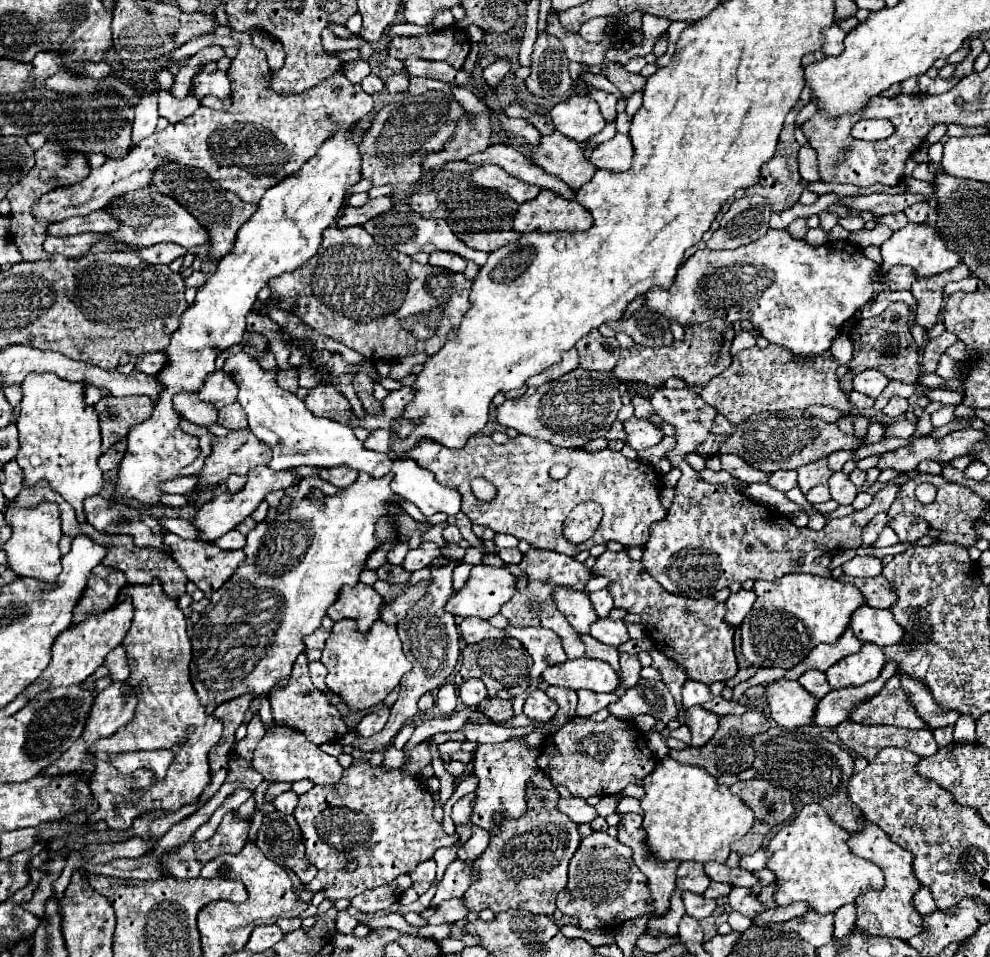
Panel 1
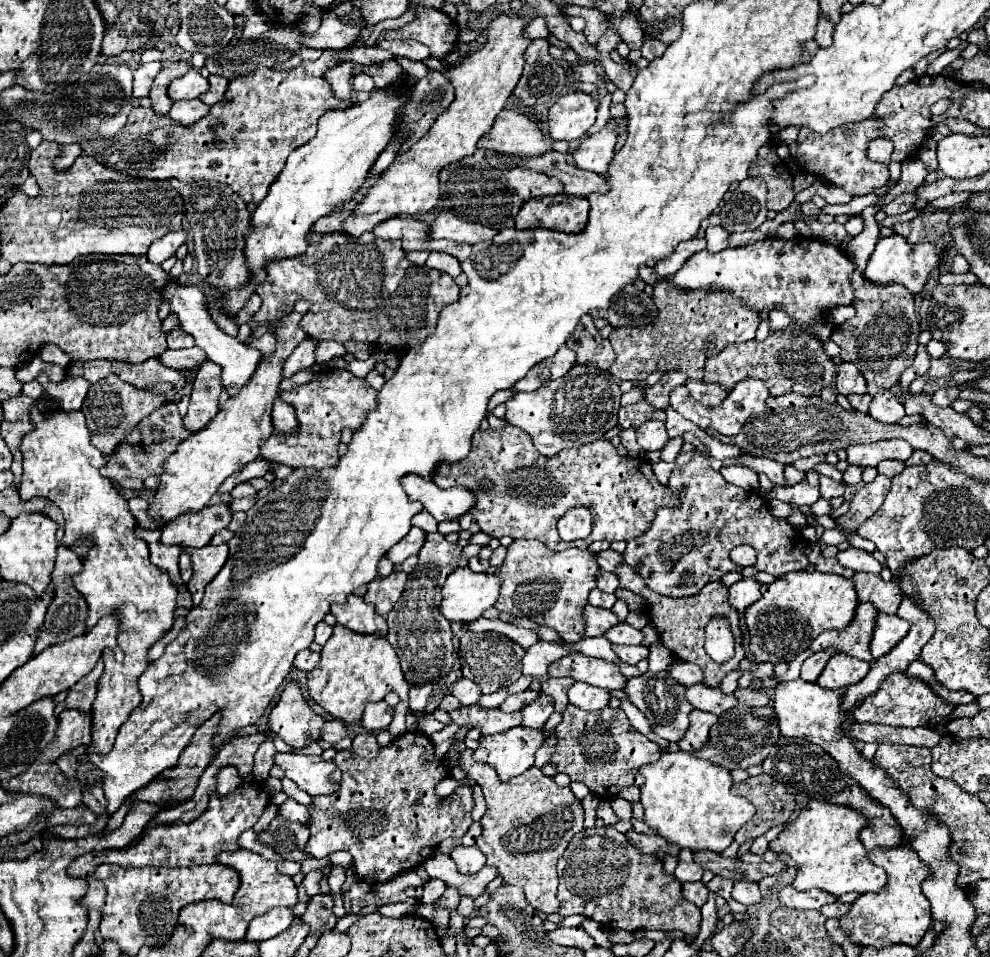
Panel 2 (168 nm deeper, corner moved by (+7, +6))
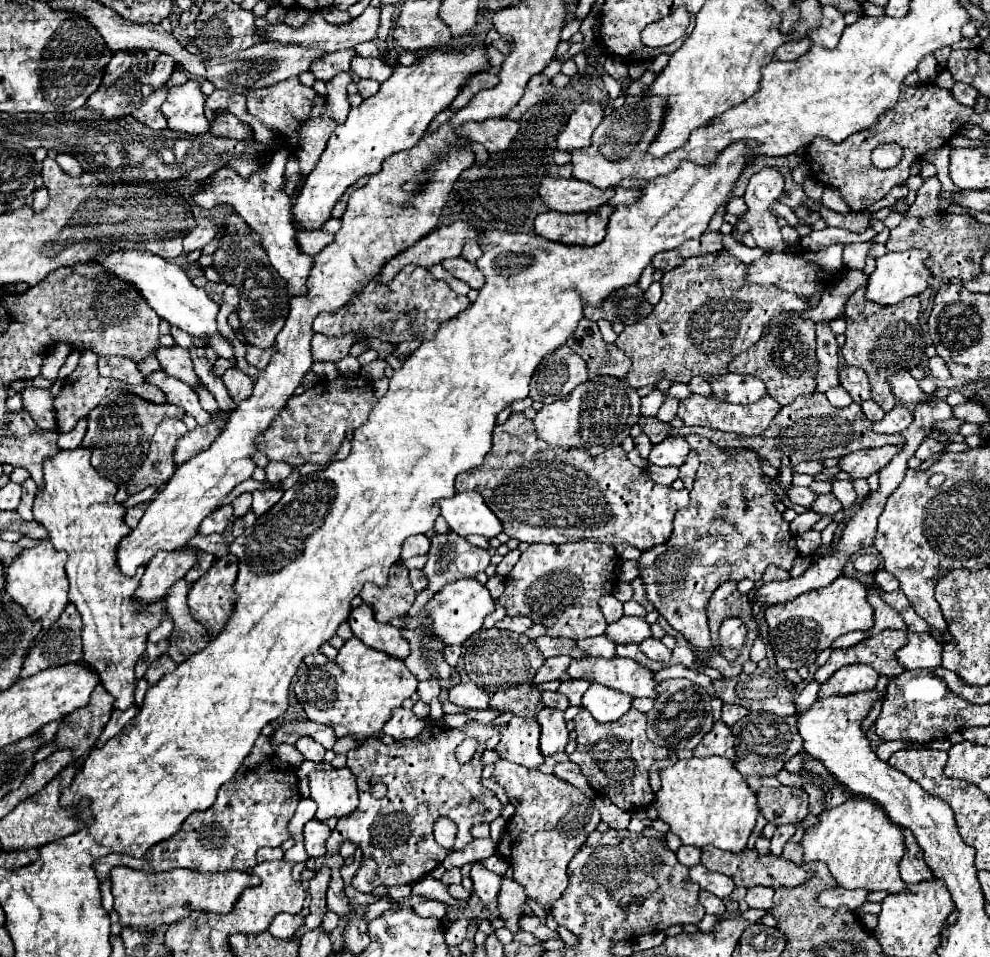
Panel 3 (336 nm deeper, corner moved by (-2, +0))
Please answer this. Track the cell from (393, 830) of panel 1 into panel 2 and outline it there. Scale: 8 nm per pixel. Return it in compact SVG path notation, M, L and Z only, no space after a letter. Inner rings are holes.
M420 730L404 732L388 746L380 746L374 734L362 732L352 740L352 746L348 750L336 752L332 760L342 770L342 784L334 796L318 796L314 798L314 804L308 806L312 814L308 828L312 836L306 844L306 854L312 854L314 858L324 858L336 850L348 850L356 862L358 878L368 884L382 884L402 872L420 866L434 854L434 848L442 840L450 836L464 836L468 826L472 824L470 812L474 800L472 788L468 784L462 784L454 790L452 802L436 796L434 788L440 780L450 776L450 766L446 760L436 758L434 744Z

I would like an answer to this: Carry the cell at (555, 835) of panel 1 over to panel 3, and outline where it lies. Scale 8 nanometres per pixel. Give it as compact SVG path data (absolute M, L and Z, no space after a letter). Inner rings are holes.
M507 760L495 762L495 770L493 770L491 778L499 786L503 786L503 790L507 792L507 796L511 800L519 802L515 806L515 814L509 818L509 822L505 826L507 834L513 838L513 846L509 850L497 850L497 854L509 862L509 866L513 868L513 880L525 888L525 894L529 898L533 898L541 908L549 910L553 906L553 902L559 900L563 890L567 888L567 864L577 854L579 846L583 846L583 842L587 840L587 834L591 834L597 828L597 824L601 820L599 810L595 808L593 800L589 800L585 794L581 794L569 782L565 782L553 774L547 776L547 774L541 774L539 770L527 770L525 766L519 766L519 764L513 764Z

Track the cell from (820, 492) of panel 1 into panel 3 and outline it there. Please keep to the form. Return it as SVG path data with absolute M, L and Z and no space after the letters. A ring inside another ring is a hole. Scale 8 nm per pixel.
M835 480L835 482L833 482L833 494L835 494L835 498L843 504L843 508L853 506L853 502L857 500L857 494L855 494L855 490L853 490L851 480Z

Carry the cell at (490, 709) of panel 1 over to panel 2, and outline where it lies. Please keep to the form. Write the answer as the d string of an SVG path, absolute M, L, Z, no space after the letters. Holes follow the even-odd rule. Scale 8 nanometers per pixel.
M526 690L526 692L520 692L520 694L512 694L512 696L508 696L508 698L502 702L500 710L502 710L502 712L522 710L524 706L532 704L534 700L538 700L538 696L540 696L540 692L534 692L534 690Z

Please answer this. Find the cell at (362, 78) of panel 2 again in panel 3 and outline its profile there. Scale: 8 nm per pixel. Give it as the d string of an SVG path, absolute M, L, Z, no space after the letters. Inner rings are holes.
M359 80L357 86L359 86L359 94L363 98L369 98L379 90L379 82L375 82L375 80Z

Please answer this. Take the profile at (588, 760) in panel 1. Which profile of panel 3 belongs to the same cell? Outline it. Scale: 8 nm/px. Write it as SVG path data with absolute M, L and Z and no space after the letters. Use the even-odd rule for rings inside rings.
M585 708L575 716L577 750L569 754L569 760L577 762L583 776L589 780L591 788L611 800L623 810L639 810L653 800L653 790L649 786L649 768L665 758L669 750L655 746L645 734L647 716L639 710L629 710L623 718L607 724L599 724Z

